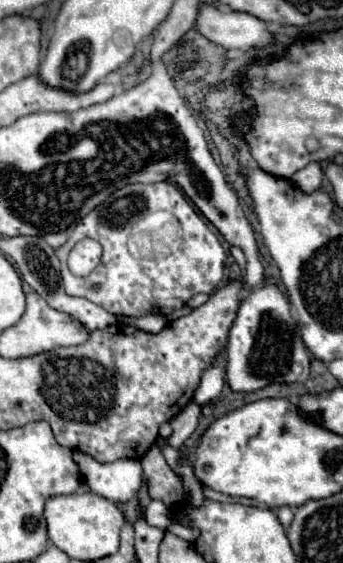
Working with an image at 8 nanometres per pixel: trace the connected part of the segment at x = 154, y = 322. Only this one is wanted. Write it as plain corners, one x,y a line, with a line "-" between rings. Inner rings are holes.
153,314
153,316
141,316
141,318
119,318
121,322
127,322
139,330
145,332
159,332
163,330
163,326
167,324
167,318
161,314

